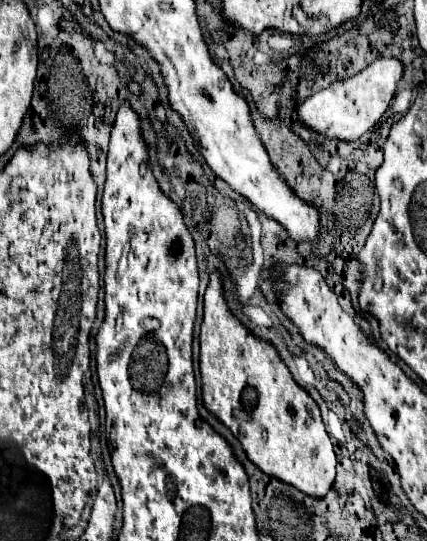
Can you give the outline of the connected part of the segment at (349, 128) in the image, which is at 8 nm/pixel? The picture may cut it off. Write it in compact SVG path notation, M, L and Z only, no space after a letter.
M395 57L377 59L369 67L359 71L357 75L343 79L343 81L335 81L327 89L317 91L311 97L307 97L297 109L299 119L309 129L323 133L327 137L355 141L363 133L367 133L383 117L383 113L391 107L395 89L399 85L399 81L403 79L403 75L405 75L403 61L399 61Z

